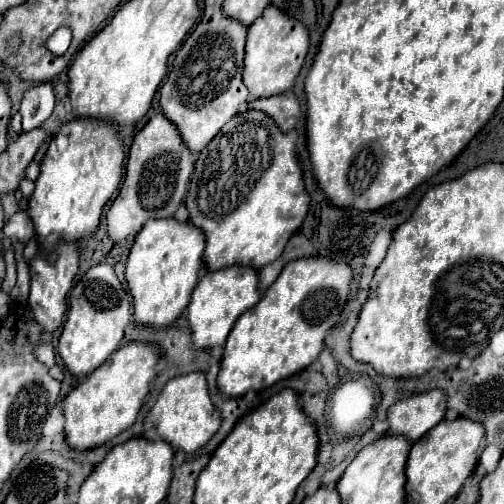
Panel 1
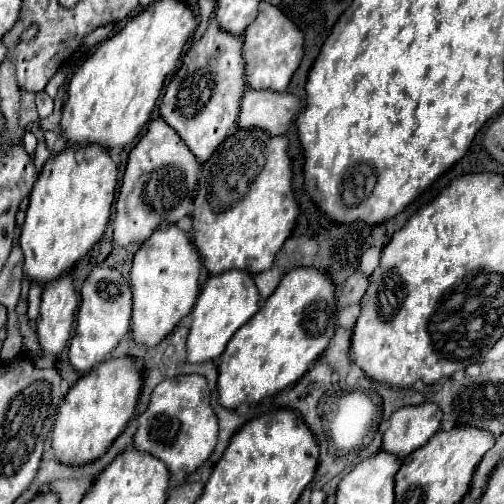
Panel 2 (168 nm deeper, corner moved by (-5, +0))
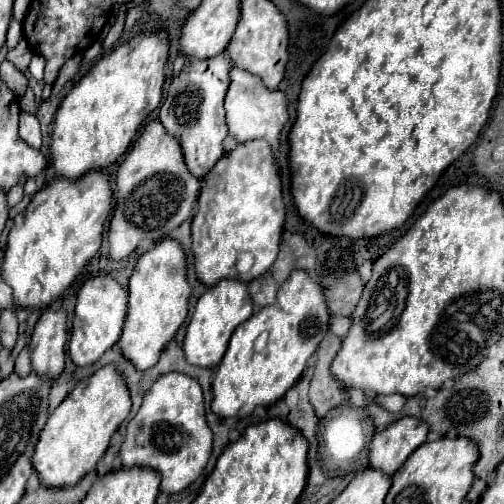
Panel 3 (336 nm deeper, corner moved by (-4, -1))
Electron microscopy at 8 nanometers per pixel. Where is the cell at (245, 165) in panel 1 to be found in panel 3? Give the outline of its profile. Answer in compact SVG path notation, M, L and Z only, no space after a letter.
M264 140L238 144L230 154L222 156L206 176L206 186L198 198L198 212L192 220L192 254L194 272L206 286L214 286L224 278L238 278L250 282L264 274L278 254L286 208L280 190L280 176L274 166L272 148Z

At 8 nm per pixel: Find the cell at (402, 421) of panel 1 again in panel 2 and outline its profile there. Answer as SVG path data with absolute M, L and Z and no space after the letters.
M437 403L401 407L389 419L389 429L383 435L383 449L405 457L423 447L441 427L443 411Z

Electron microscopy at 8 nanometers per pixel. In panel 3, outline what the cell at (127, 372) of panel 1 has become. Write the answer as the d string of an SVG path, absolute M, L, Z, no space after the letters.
M104 366L90 378L84 378L66 396L66 400L48 416L46 426L38 438L32 466L40 482L48 488L74 486L82 476L92 472L106 452L112 434L130 414L130 394L114 366Z

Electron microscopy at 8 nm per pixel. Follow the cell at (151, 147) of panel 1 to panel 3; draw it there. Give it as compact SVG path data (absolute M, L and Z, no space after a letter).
M158 120L148 122L116 174L116 206L108 228L110 258L122 260L140 240L158 242L188 220L198 200L198 184L200 180L186 168L178 138L170 136Z

